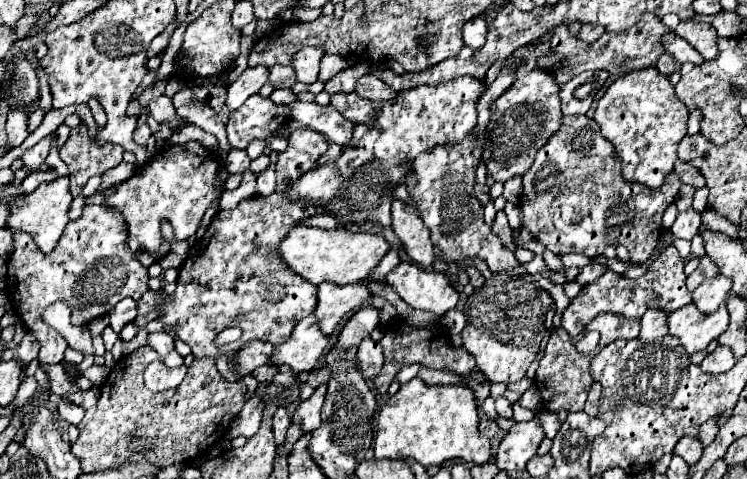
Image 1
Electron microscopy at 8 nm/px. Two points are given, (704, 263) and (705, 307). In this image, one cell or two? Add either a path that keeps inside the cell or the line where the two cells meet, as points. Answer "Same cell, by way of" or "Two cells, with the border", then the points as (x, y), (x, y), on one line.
Two cells, with the border (692, 293), (703, 282), (705, 282), (705, 280), (712, 280), (714, 277), (721, 275)

